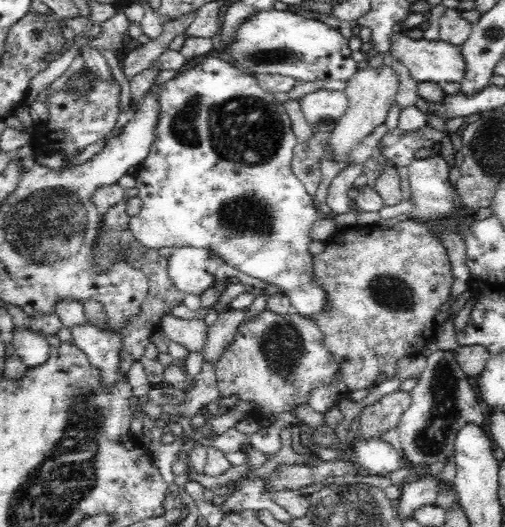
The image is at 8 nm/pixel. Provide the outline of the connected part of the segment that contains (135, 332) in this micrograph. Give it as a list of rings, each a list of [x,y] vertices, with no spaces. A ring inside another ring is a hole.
[[[123,197],[120,203],[114,205],[102,214],[101,231],[99,232],[99,239],[97,240],[97,264],[101,268],[110,268],[118,259],[124,259],[139,271],[142,271],[149,279],[149,293],[142,305],[141,311],[138,315],[130,317],[126,327],[122,329],[113,329],[106,323],[106,310],[102,304],[94,302],[82,302],[84,307],[84,316],[86,316],[86,323],[100,328],[102,330],[110,330],[118,332],[122,336],[124,342],[124,350],[132,355],[135,361],[139,361],[146,351],[146,345],[150,343],[150,336],[159,331],[159,323],[161,317],[165,313],[171,312],[174,307],[183,304],[185,294],[179,291],[174,283],[171,281],[168,274],[168,259],[163,258],[157,250],[152,250],[142,246],[134,238],[134,234],[130,232],[130,219],[131,215],[127,212],[127,197]]]

